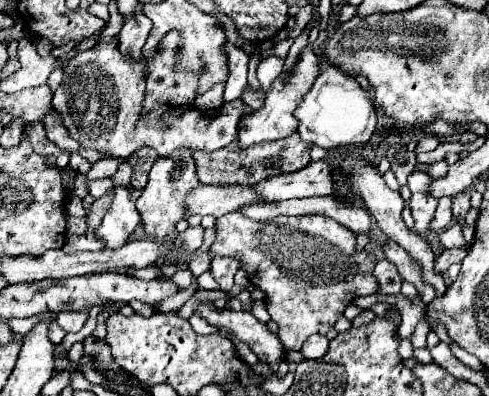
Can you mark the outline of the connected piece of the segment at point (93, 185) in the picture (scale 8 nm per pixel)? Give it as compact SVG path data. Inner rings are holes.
M101 178L101 180L87 180L87 188L89 188L89 194L93 198L101 198L105 194L107 188L113 186L113 180L111 178Z

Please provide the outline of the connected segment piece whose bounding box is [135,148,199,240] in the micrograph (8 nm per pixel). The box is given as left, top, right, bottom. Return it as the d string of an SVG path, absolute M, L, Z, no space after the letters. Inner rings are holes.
M177 150L175 154L171 154L169 158L159 158L151 172L149 172L149 182L141 194L141 198L137 200L137 210L141 214L141 222L143 222L143 230L149 238L155 240L169 240L175 236L175 224L183 218L183 198L187 198L187 194L199 186L199 178L195 174L195 164L191 158L191 152L185 150Z

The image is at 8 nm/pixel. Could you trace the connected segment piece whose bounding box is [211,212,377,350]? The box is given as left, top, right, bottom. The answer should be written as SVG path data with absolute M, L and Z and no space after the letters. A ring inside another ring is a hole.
M231 212L231 214L225 214L223 218L217 220L215 224L217 228L217 238L211 246L211 250L217 254L217 256L237 256L241 260L241 266L247 270L247 276L249 280L253 282L253 286L261 288L267 296L265 296L265 304L267 304L267 312L271 316L271 320L275 320L279 324L279 332L277 336L283 340L283 346L287 350L299 350L303 346L303 342L311 336L311 334L327 334L335 322L343 316L343 310L347 308L347 304L355 298L355 296L369 296L369 294L375 294L377 292L377 280L373 278L373 266L375 266L375 260L371 256L367 256L367 252L355 252L355 234L351 230L347 230L345 226L341 226L339 222L335 222L333 218L327 218L327 216L277 216L273 220L251 220L251 218L245 218L243 214L239 212Z

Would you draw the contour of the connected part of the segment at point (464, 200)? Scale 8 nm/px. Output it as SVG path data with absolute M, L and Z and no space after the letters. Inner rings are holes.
M461 192L461 194L453 196L453 214L455 214L457 218L465 218L469 210L471 210L469 192Z

